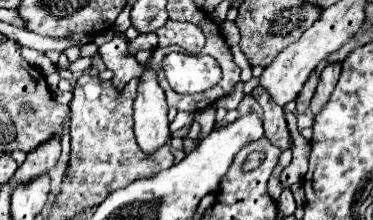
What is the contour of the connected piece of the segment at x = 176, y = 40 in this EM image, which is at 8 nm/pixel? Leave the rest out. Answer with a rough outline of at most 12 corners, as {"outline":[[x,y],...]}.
{"outline":[[167,19],[157,31],[159,45],[201,53],[205,35],[189,22]]}

